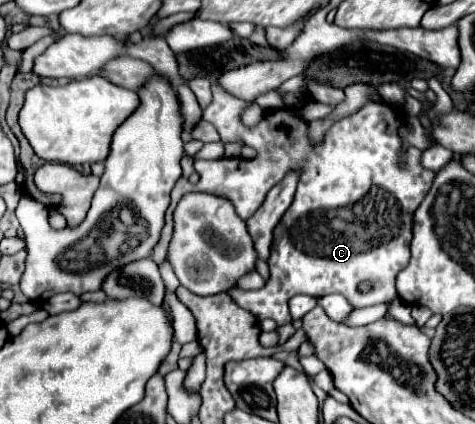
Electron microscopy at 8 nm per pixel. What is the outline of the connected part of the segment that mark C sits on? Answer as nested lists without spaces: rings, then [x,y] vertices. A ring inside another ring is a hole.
[[[212,87],[212,93],[214,99],[202,119],[216,125],[222,141],[244,139],[244,143],[254,147],[258,155],[250,161],[196,159],[194,167],[198,169],[200,179],[198,183],[190,183],[182,175],[176,181],[152,259],[160,265],[167,257],[172,237],[172,211],[176,209],[180,195],[188,191],[212,191],[214,195],[224,195],[232,199],[236,213],[242,219],[250,219],[252,213],[256,213],[264,203],[268,191],[284,179],[288,169],[300,167],[302,175],[294,201],[274,231],[272,253],[268,259],[268,283],[258,291],[232,289],[230,295],[236,303],[240,303],[240,307],[252,311],[258,319],[270,317],[278,325],[290,323],[288,301],[300,293],[316,299],[330,293],[340,293],[356,309],[392,301],[396,297],[396,275],[408,265],[410,259],[412,213],[420,205],[420,199],[428,193],[434,179],[434,173],[420,167],[418,149],[410,147],[402,151],[402,141],[398,137],[402,117],[392,111],[392,121],[388,123],[384,119],[384,103],[366,103],[358,113],[336,123],[324,137],[322,145],[310,147],[306,121],[302,121],[294,111],[270,111],[254,129],[246,129],[240,123],[240,113],[246,103],[216,91],[216,87]],[[364,281],[370,283],[366,293],[358,289]]]

